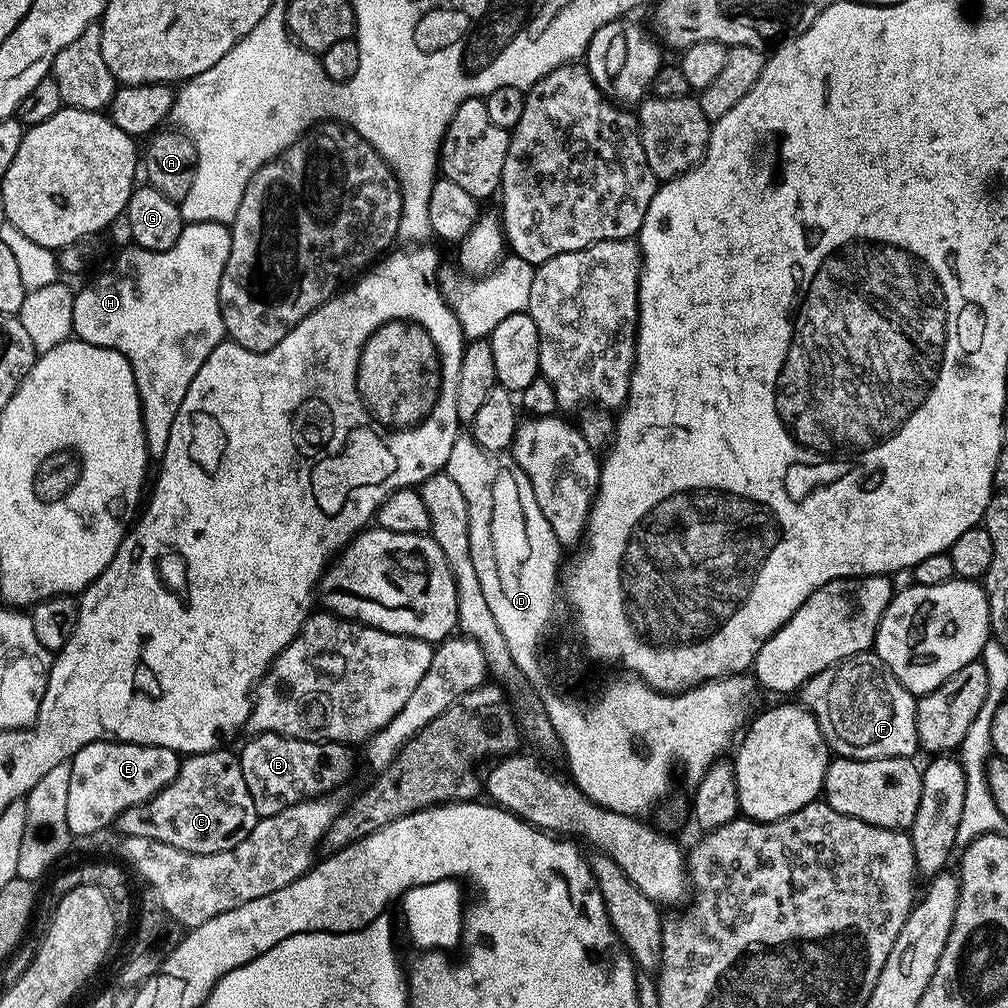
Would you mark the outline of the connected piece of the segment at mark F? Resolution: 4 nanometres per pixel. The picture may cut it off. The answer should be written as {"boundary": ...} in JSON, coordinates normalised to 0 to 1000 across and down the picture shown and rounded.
{"boundary":[[[868,646],[852,647],[841,655],[832,655],[827,661],[808,669],[793,684],[792,694],[812,716],[822,743],[829,750],[841,750],[845,754],[870,754],[888,750],[908,751],[913,742],[909,719],[910,691],[887,673],[885,666],[871,653]]]}

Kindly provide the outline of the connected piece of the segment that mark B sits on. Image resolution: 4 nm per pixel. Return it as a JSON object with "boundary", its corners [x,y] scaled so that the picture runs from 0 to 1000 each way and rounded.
{"boundary":[[[259,726],[246,733],[250,734],[243,736],[236,749],[255,811],[271,810],[302,794],[332,787],[332,782],[339,781],[349,770],[348,741],[340,737],[297,734],[271,726]]]}

